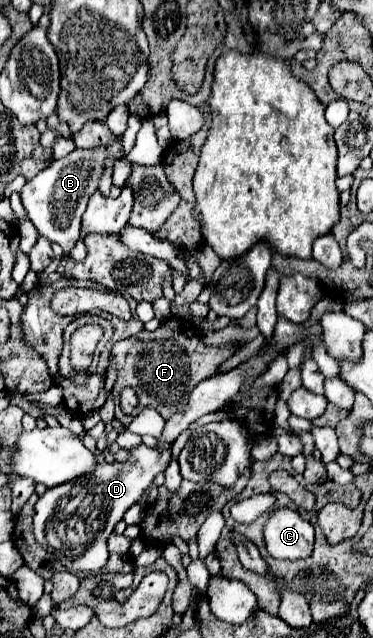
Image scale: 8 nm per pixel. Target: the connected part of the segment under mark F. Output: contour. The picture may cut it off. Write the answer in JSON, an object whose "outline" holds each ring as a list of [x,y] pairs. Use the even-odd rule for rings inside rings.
{"outline":[[[171,317],[169,321],[163,321],[161,327],[153,333],[141,331],[129,339],[117,341],[111,349],[111,361],[117,369],[117,379],[113,385],[113,401],[115,401],[115,419],[123,425],[131,423],[131,415],[125,415],[119,407],[119,393],[123,387],[133,387],[139,403],[143,407],[153,407],[159,411],[163,419],[169,419],[175,411],[175,405],[187,403],[189,393],[193,387],[217,373],[217,367],[229,359],[235,353],[231,345],[219,345],[219,347],[207,347],[203,345],[203,339],[197,329],[183,331],[181,319]]]}

